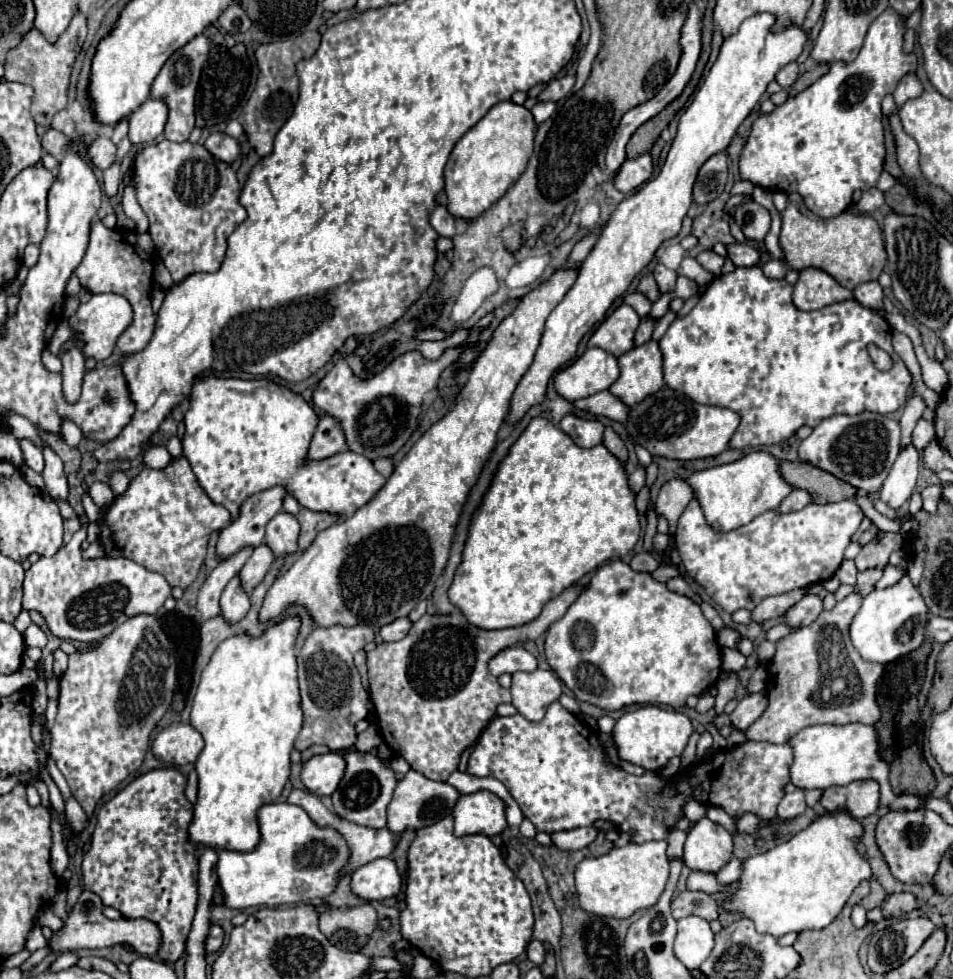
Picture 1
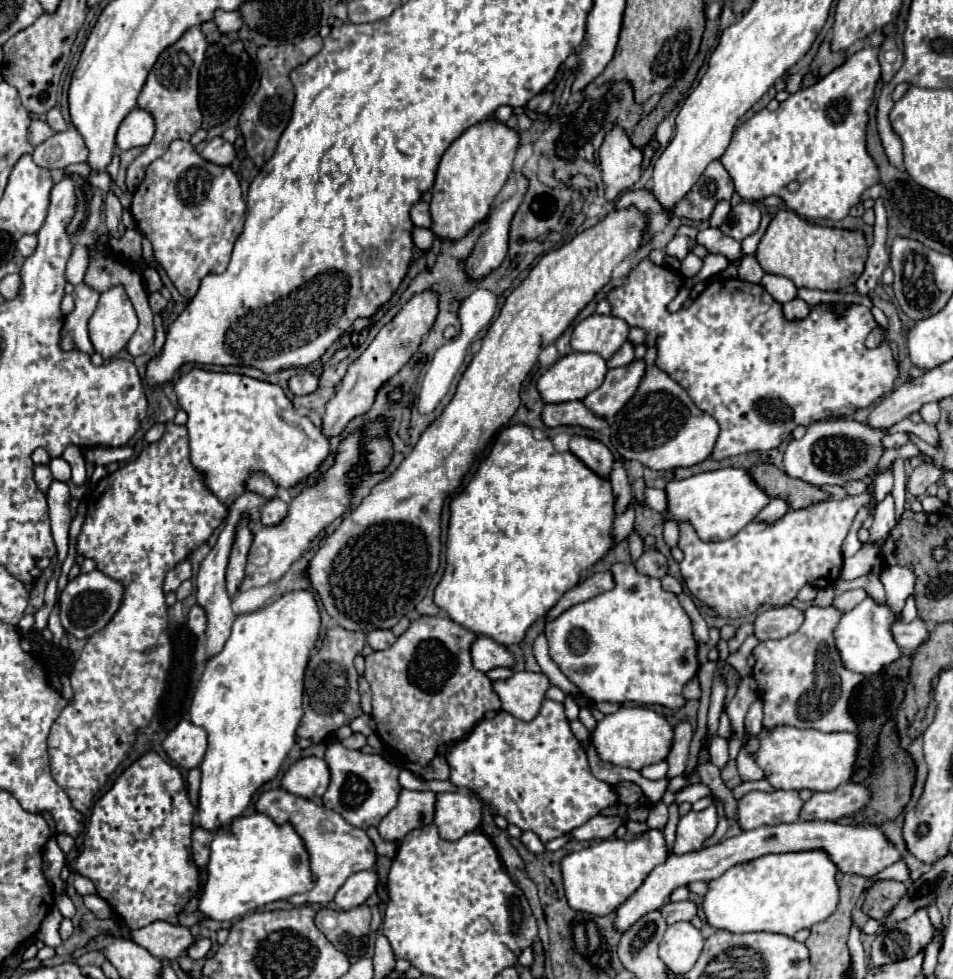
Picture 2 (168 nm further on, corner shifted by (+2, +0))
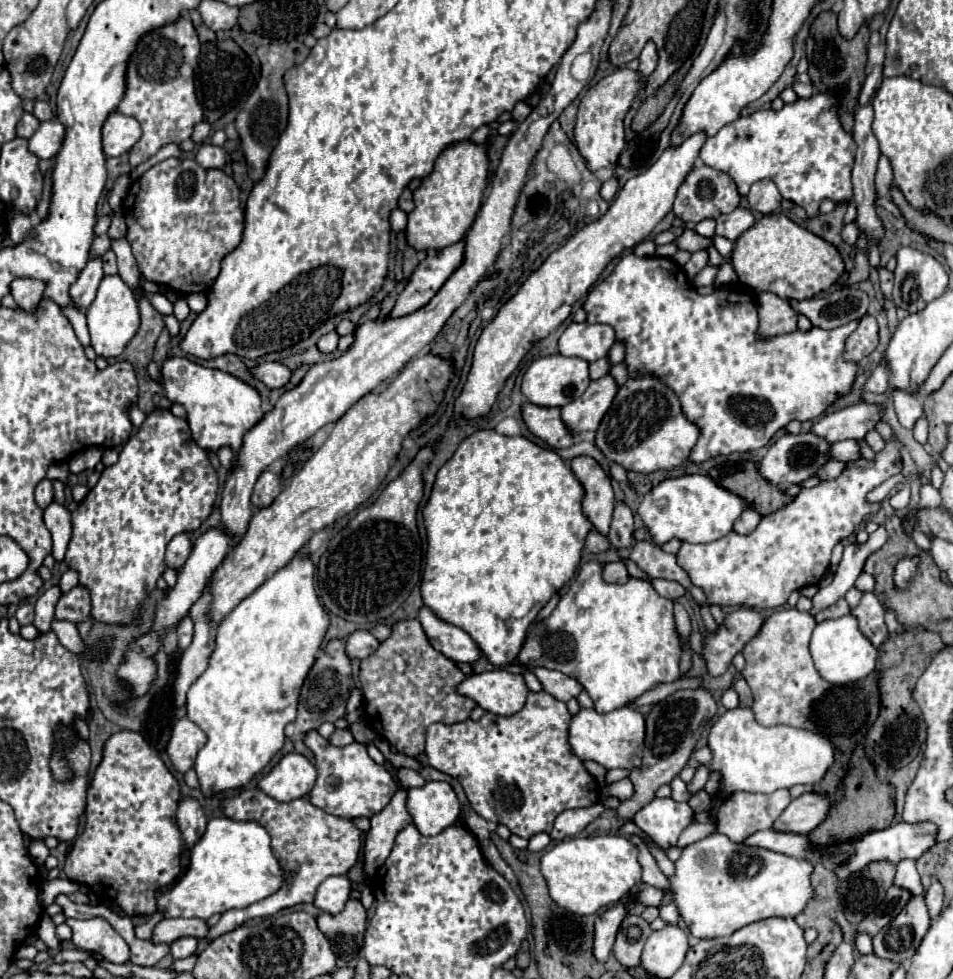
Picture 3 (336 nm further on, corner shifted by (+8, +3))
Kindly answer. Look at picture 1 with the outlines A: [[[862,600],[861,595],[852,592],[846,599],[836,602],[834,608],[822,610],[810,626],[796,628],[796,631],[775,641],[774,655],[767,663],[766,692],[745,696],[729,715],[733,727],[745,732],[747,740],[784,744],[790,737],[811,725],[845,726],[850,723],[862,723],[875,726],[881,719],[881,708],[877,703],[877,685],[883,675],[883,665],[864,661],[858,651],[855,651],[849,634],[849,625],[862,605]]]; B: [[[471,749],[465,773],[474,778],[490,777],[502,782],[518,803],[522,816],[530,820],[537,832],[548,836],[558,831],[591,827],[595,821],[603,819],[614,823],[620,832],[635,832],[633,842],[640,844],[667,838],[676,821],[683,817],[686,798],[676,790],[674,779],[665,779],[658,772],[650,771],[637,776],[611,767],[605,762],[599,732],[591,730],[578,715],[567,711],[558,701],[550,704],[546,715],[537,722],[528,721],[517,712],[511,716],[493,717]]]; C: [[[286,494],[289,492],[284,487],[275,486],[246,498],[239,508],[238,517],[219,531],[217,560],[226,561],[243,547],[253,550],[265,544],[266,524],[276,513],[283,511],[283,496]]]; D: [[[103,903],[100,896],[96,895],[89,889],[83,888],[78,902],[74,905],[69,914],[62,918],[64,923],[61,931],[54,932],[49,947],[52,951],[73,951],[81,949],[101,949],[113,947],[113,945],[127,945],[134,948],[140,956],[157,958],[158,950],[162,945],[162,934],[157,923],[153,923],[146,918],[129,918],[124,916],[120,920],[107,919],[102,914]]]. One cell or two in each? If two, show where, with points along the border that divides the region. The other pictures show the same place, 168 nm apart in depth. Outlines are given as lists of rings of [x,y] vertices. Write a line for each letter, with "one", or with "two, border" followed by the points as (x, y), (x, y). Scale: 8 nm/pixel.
A: two, border (765, 693), (767, 699), (765, 709), (745, 732)
B: one
C: one
D: one

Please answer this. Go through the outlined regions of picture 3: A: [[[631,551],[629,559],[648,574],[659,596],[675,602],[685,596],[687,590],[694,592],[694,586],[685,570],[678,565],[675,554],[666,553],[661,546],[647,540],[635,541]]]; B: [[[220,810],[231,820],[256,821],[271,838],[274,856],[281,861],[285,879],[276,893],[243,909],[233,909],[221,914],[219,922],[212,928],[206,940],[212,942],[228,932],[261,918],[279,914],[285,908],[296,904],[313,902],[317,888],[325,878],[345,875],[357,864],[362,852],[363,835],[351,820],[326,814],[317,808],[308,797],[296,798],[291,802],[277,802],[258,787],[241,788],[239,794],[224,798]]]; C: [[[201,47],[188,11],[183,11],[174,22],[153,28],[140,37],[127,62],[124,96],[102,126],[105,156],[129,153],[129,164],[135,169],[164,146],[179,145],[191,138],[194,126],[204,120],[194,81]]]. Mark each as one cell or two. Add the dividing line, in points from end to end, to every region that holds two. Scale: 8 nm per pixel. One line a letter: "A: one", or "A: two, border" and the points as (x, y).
A: two, border (651, 580), (654, 578), (670, 579), (677, 581), (686, 590)
B: one
C: two, border (114, 111), (132, 116), (141, 128), (141, 135), (129, 152)

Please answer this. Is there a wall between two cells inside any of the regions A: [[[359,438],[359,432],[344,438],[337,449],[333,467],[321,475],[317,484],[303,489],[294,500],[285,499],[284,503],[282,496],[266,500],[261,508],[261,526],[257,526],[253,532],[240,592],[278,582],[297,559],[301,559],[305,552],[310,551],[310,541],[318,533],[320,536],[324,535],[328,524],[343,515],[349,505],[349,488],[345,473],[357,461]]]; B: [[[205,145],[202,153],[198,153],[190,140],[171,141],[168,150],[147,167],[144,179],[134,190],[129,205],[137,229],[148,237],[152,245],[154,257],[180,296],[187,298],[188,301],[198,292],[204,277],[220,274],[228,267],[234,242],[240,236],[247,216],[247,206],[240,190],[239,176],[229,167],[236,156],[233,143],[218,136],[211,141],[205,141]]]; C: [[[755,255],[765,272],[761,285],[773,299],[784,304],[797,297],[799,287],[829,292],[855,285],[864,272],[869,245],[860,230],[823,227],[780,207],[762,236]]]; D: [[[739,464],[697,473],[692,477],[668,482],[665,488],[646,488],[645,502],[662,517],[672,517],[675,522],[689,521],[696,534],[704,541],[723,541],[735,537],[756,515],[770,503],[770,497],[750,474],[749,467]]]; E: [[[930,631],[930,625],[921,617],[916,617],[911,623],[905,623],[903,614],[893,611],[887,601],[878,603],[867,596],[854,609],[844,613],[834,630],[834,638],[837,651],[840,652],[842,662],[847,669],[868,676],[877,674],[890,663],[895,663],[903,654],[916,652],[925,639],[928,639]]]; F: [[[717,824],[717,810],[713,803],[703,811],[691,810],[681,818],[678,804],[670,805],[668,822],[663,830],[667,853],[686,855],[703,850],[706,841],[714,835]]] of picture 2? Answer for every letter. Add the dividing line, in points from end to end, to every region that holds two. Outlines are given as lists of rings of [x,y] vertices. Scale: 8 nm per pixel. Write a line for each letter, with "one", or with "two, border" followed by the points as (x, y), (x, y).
A: two, border (289, 501), (288, 510), (283, 519), (274, 525), (261, 526)
B: two, border (200, 154), (209, 162), (228, 166)
C: two, border (765, 273), (772, 272), (786, 276), (797, 287)
D: two, border (665, 488), (667, 502), (668, 516)
E: two, border (902, 620), (899, 619), (891, 627), (891, 632), (893, 639), (903, 653)
F: two, border (680, 818), (677, 821), (675, 830), (674, 853)

